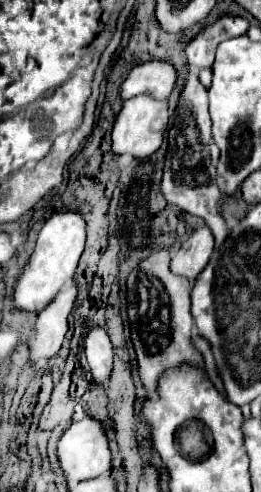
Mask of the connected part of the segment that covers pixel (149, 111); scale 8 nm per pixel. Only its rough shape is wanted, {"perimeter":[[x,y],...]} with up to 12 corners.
{"perimeter":[[146,95],[124,101],[112,153],[150,157],[170,113]]}

